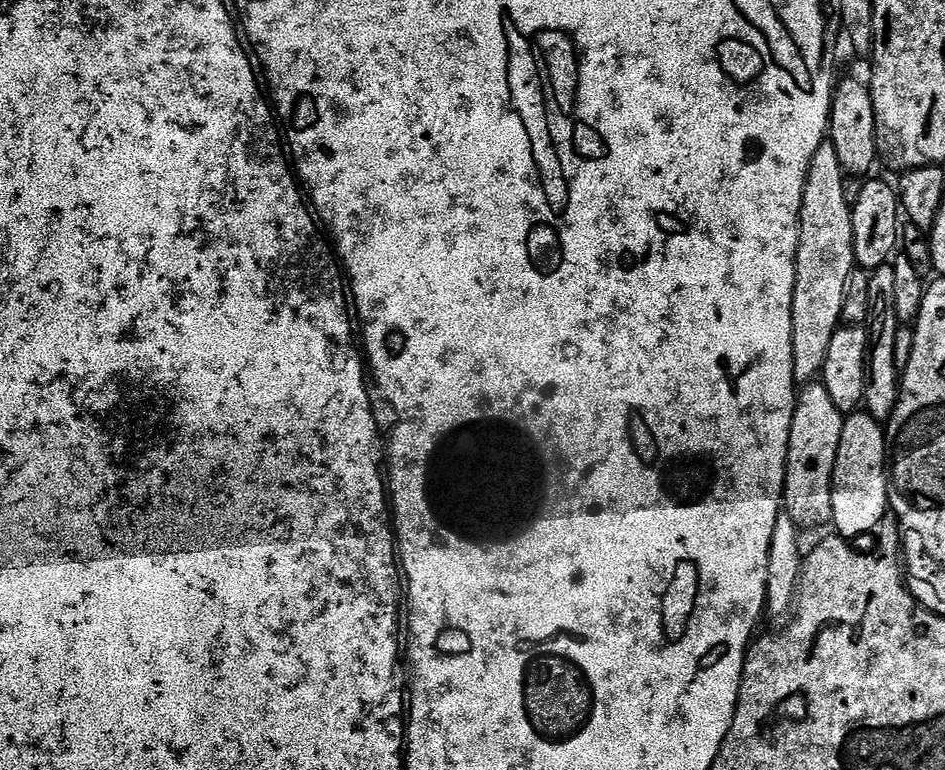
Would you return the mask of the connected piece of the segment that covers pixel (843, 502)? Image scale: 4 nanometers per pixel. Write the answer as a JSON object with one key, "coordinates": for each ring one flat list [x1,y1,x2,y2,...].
{"coordinates":[[864,410,849,413,844,420,842,438,839,440,838,458,832,475,832,521,835,531,847,540,855,540,870,531,872,533,887,517,888,472,887,472,887,435,881,421,874,419]]}

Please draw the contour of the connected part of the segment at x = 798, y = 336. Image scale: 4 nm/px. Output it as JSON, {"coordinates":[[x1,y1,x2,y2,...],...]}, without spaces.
{"coordinates":[[831,142,818,146,808,167,808,181,804,187,804,201,800,211,800,241,796,255,796,285,792,303,792,374,797,385,815,381,823,373,826,350,830,350,830,338,841,327,840,315,844,312,844,295,848,292,848,279,852,268,857,267,852,229,852,209,842,194,846,179,844,168,838,162,838,154]]}

